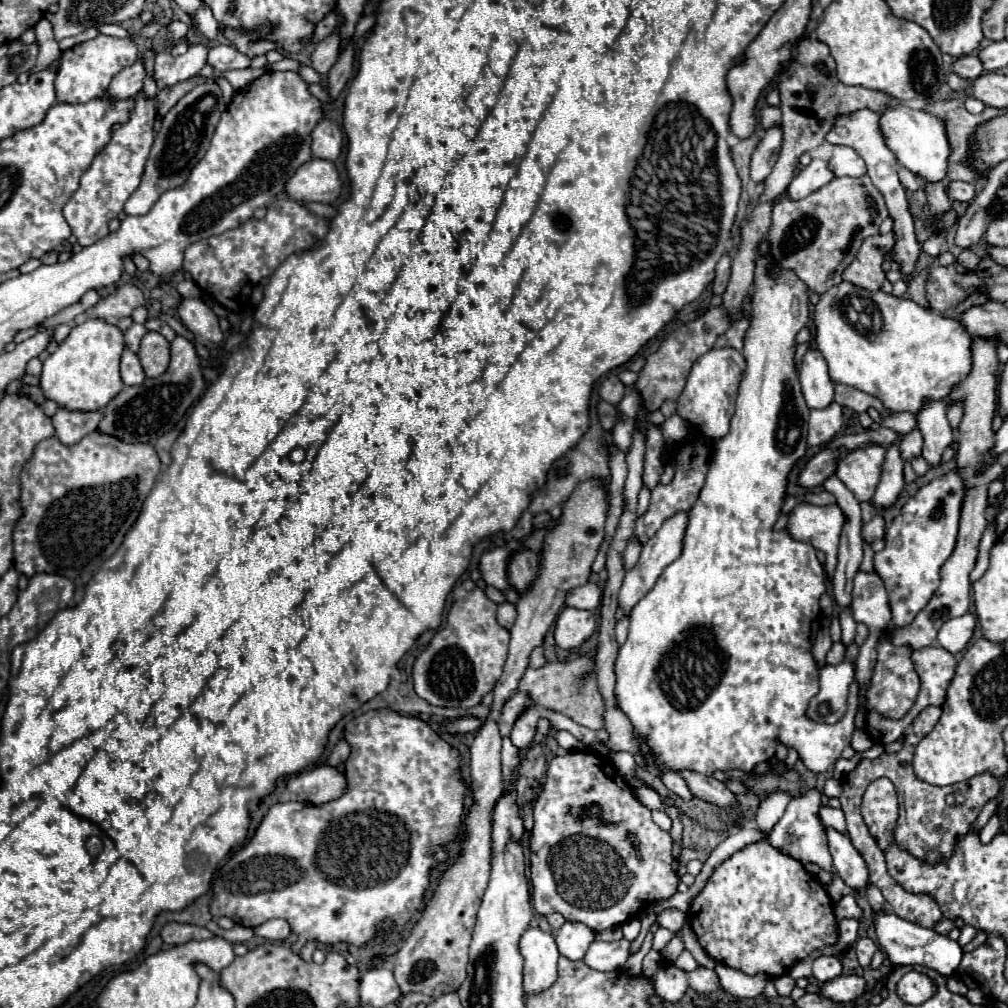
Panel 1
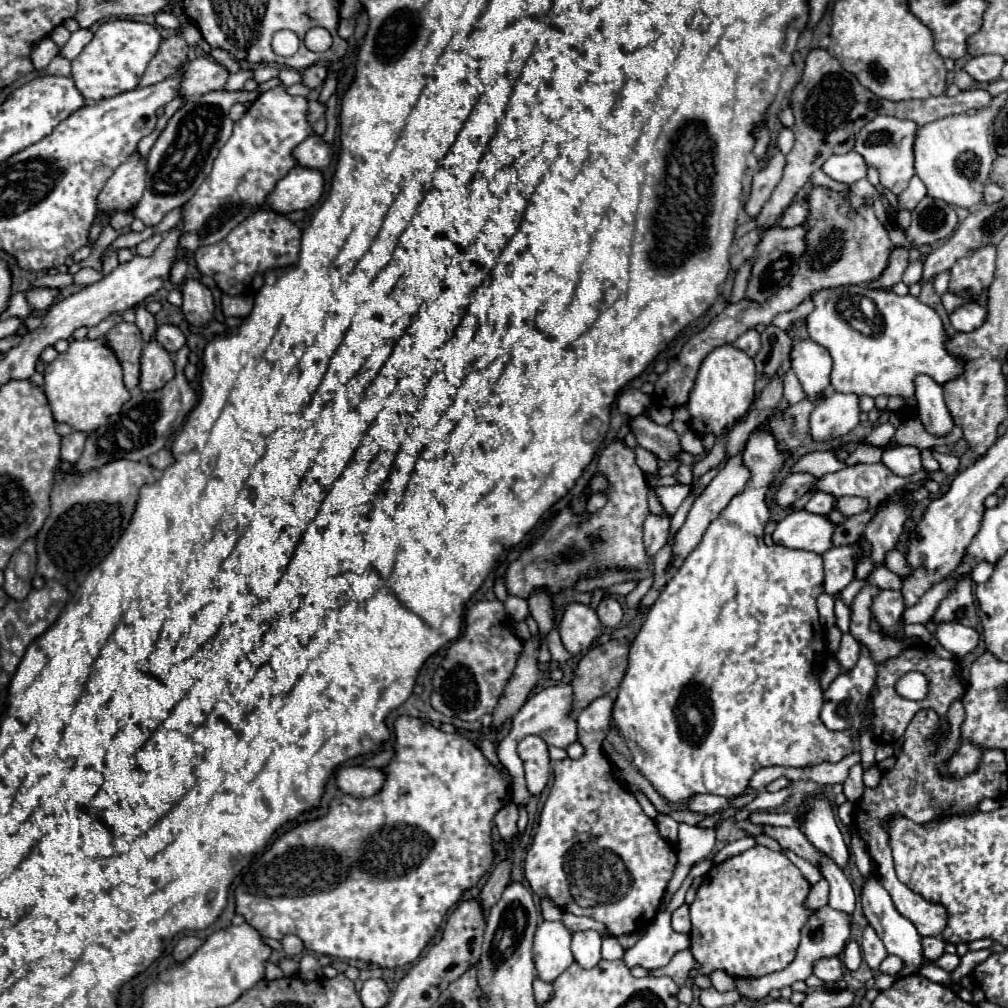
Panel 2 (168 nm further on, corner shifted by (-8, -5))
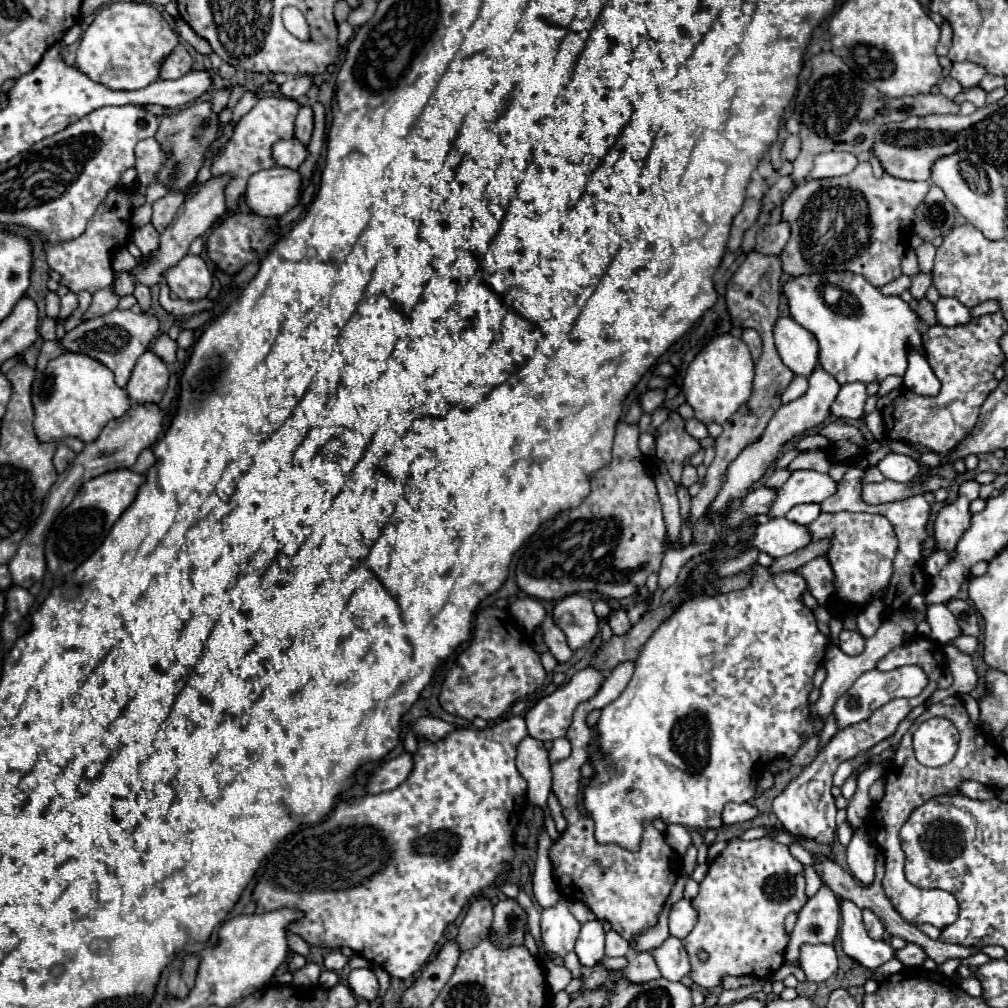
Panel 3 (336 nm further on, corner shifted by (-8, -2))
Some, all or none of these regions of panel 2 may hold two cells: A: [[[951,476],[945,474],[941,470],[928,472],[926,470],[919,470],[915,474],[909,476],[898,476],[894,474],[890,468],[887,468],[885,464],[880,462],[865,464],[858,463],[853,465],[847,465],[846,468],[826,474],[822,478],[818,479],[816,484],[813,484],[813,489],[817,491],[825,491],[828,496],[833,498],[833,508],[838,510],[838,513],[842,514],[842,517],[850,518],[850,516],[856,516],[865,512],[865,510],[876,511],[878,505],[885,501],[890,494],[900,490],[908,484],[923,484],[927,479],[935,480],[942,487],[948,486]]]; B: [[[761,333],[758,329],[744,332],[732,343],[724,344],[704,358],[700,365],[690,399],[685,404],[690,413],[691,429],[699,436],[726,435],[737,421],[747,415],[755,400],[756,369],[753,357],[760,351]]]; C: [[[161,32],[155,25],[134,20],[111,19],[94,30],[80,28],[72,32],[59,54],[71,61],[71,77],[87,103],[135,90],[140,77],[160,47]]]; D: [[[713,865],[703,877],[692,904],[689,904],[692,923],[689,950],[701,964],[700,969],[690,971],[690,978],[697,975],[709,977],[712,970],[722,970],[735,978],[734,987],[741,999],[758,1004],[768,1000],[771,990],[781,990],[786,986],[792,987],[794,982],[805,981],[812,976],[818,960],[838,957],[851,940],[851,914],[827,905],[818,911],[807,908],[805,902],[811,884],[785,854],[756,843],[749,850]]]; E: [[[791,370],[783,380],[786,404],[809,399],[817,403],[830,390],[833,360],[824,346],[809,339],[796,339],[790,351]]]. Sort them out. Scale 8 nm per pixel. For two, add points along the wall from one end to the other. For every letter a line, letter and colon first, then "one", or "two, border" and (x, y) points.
A: two, border (833, 498), (841, 495), (857, 495), (866, 501), (868, 509)
B: two, border (730, 343), (741, 350), (752, 357)
C: two, border (94, 30), (90, 41), (71, 61)
D: two, border (814, 911), (801, 928), (799, 946), (786, 967), (758, 977), (735, 979)
E: two, border (791, 370), (795, 373), (806, 398)

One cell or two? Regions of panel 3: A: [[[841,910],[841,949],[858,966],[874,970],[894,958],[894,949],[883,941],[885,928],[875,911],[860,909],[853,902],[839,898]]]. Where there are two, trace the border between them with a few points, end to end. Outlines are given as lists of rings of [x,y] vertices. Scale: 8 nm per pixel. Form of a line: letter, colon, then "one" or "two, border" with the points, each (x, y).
A: two, border (862, 909), (861, 914), (864, 928), (874, 938), (881, 940)

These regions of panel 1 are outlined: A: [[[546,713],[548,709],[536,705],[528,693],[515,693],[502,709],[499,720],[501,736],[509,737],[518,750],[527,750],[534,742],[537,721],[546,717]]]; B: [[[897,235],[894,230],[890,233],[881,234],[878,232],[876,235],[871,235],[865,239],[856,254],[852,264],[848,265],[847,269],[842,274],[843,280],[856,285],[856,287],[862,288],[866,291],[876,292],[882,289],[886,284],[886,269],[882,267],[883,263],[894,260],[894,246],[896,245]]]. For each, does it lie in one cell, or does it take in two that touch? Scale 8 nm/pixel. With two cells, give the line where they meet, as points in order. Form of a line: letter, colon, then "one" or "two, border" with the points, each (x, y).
A: two, border (534, 703), (513, 723), (509, 736)
B: one

